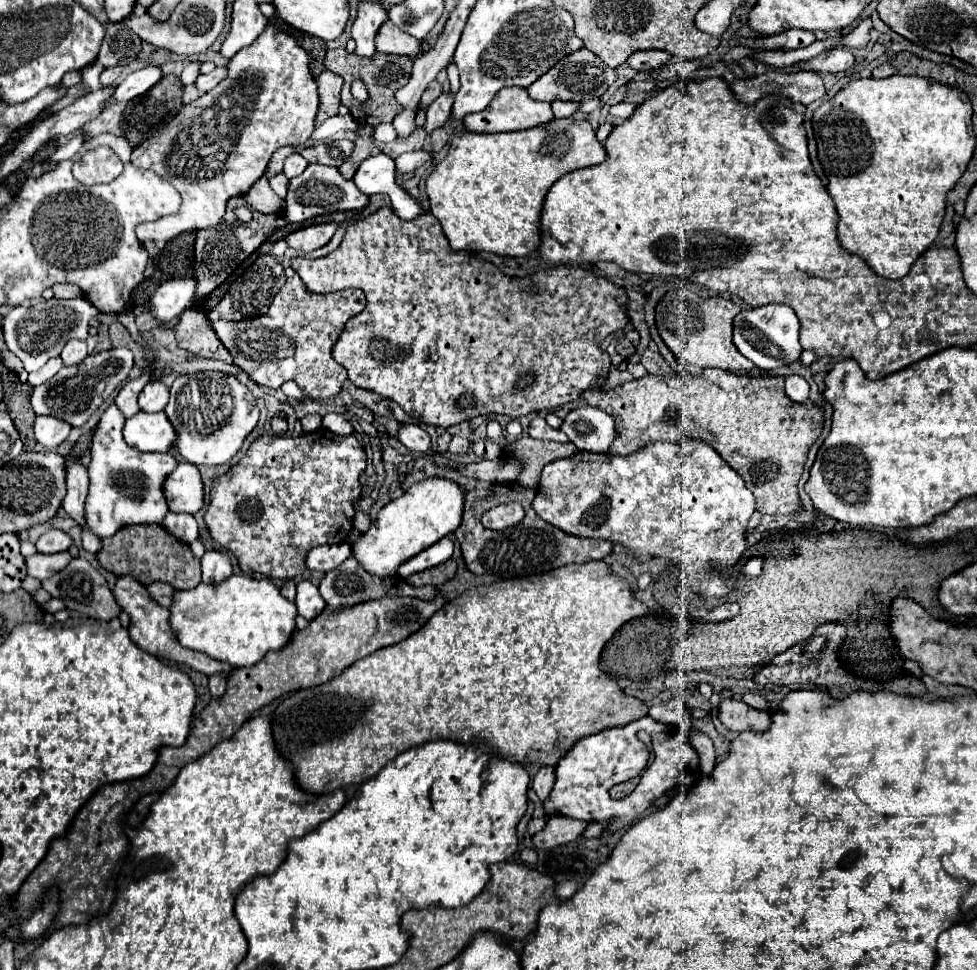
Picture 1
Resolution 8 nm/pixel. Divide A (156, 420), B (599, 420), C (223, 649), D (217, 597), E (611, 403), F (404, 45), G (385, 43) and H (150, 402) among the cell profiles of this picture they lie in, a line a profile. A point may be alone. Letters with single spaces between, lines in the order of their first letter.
A
B
C D
E
F G
H

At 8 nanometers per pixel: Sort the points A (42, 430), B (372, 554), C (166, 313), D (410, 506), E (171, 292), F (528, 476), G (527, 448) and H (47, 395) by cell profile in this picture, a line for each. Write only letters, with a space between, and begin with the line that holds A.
A
B D
C E
F G
H

